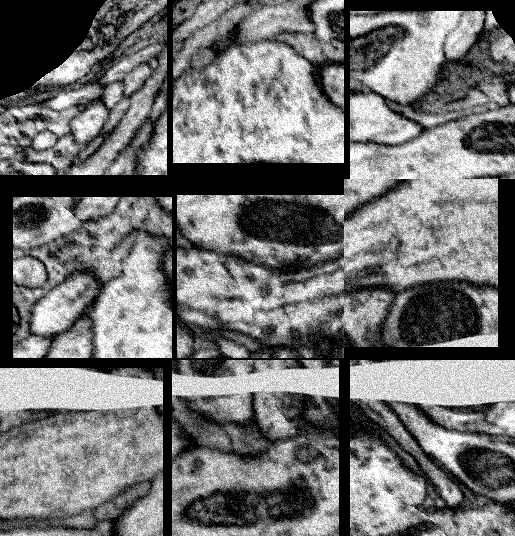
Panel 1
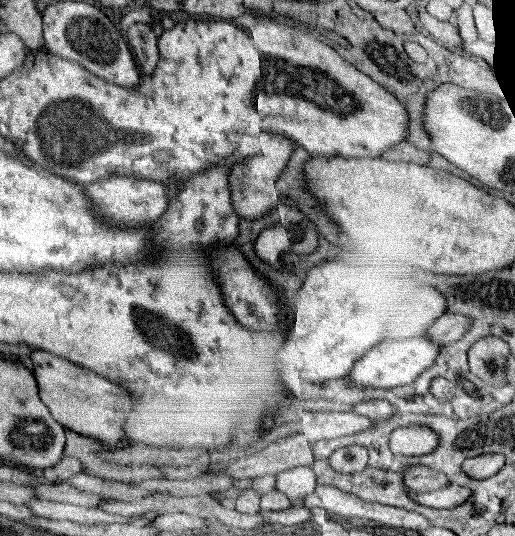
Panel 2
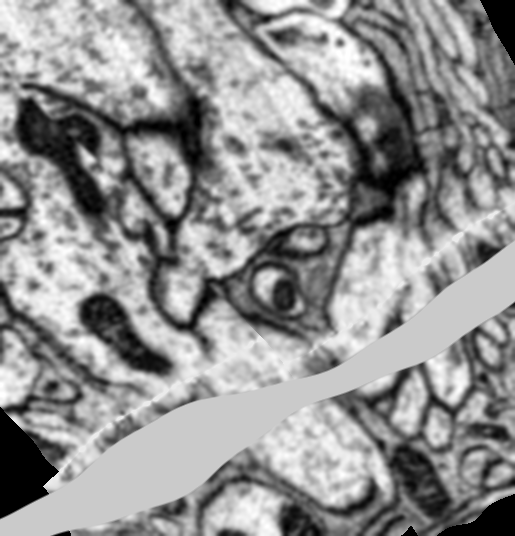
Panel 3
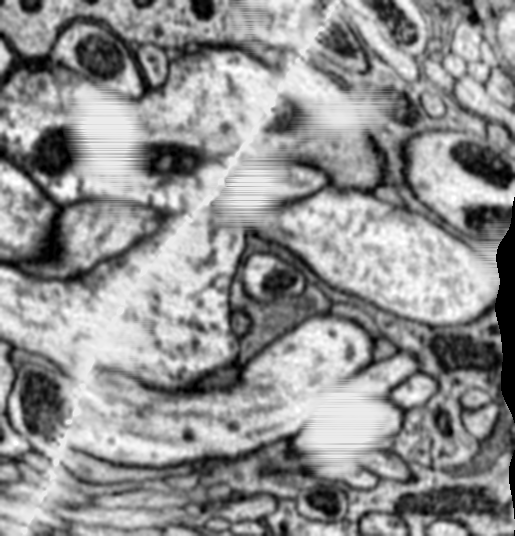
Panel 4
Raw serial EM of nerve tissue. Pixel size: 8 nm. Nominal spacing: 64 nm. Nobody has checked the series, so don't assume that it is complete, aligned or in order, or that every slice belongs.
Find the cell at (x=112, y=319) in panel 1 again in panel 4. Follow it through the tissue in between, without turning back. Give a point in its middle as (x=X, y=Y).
(x=114, y=417)

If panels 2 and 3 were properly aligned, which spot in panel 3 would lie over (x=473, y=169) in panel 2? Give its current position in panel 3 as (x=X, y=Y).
(x=286, y=507)

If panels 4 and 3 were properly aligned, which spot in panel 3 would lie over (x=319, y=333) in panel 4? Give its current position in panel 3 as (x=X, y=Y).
(x=347, y=303)

